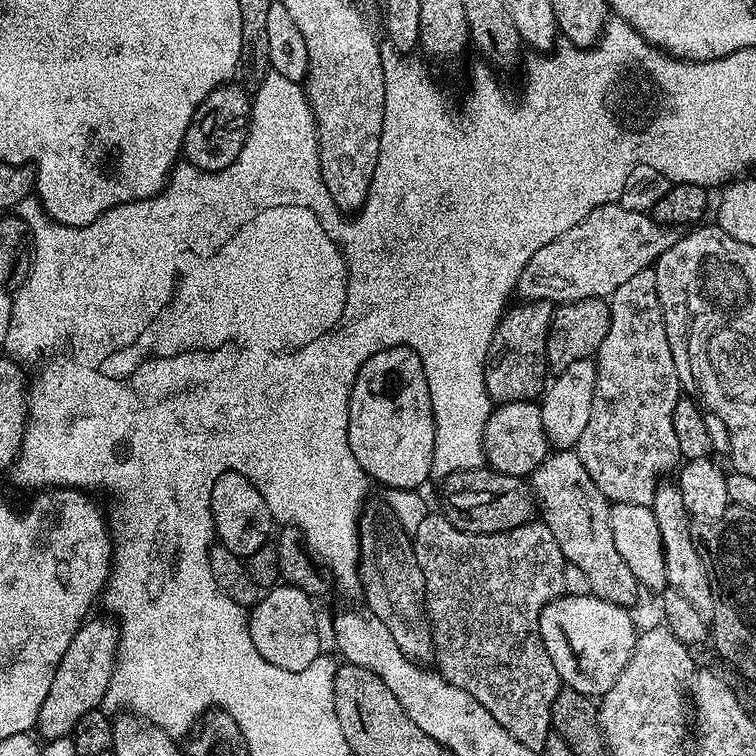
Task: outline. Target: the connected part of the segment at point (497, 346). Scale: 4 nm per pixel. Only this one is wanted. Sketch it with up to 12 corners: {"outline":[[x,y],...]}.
{"outline":[[551,300],[513,303],[484,363],[496,404],[546,384]]}

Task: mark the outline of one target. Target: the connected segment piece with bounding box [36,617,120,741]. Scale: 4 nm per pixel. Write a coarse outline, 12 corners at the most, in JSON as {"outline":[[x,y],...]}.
{"outline":[[87,619],[64,651],[36,728],[71,735],[104,701],[120,631]]}

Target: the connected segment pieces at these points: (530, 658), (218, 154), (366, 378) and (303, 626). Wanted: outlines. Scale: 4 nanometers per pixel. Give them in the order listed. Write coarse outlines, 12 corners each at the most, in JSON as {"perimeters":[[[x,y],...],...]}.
{"perimeters":[[[542,522],[411,533],[438,671],[543,753],[560,675]],[[223,84],[198,106],[183,159],[221,172],[238,158],[252,96]],[[378,350],[348,399],[369,481],[423,489],[435,422],[424,357]],[[267,589],[248,612],[254,650],[282,670],[322,654],[313,597]]]}

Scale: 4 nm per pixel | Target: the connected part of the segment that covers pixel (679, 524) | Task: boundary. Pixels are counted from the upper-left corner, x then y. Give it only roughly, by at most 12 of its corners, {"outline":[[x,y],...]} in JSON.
{"outline":[[661,483],[650,505],[667,587],[708,618],[716,601],[680,489]]}

